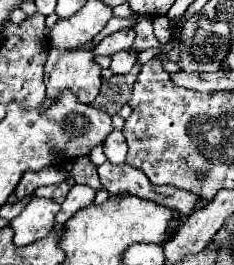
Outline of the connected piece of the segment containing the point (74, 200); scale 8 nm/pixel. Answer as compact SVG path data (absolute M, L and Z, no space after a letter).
M73 185L61 205L61 211L57 213L57 223L63 225L75 211L93 203L93 199L95 199L95 191L89 185Z

